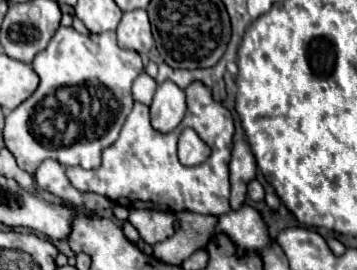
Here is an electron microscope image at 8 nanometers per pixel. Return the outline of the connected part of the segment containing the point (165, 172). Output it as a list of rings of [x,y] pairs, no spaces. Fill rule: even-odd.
[[[193,81],[187,87],[187,113],[173,129],[173,133],[157,133],[149,119],[149,107],[135,103],[129,113],[119,139],[103,149],[101,165],[97,169],[69,167],[67,179],[79,191],[99,193],[117,205],[127,209],[159,209],[159,211],[191,211],[201,215],[223,215],[229,207],[229,153],[233,149],[233,117],[213,99],[211,89]],[[183,129],[195,129],[195,133],[209,147],[209,157],[201,165],[185,167],[177,159],[177,141]]]

